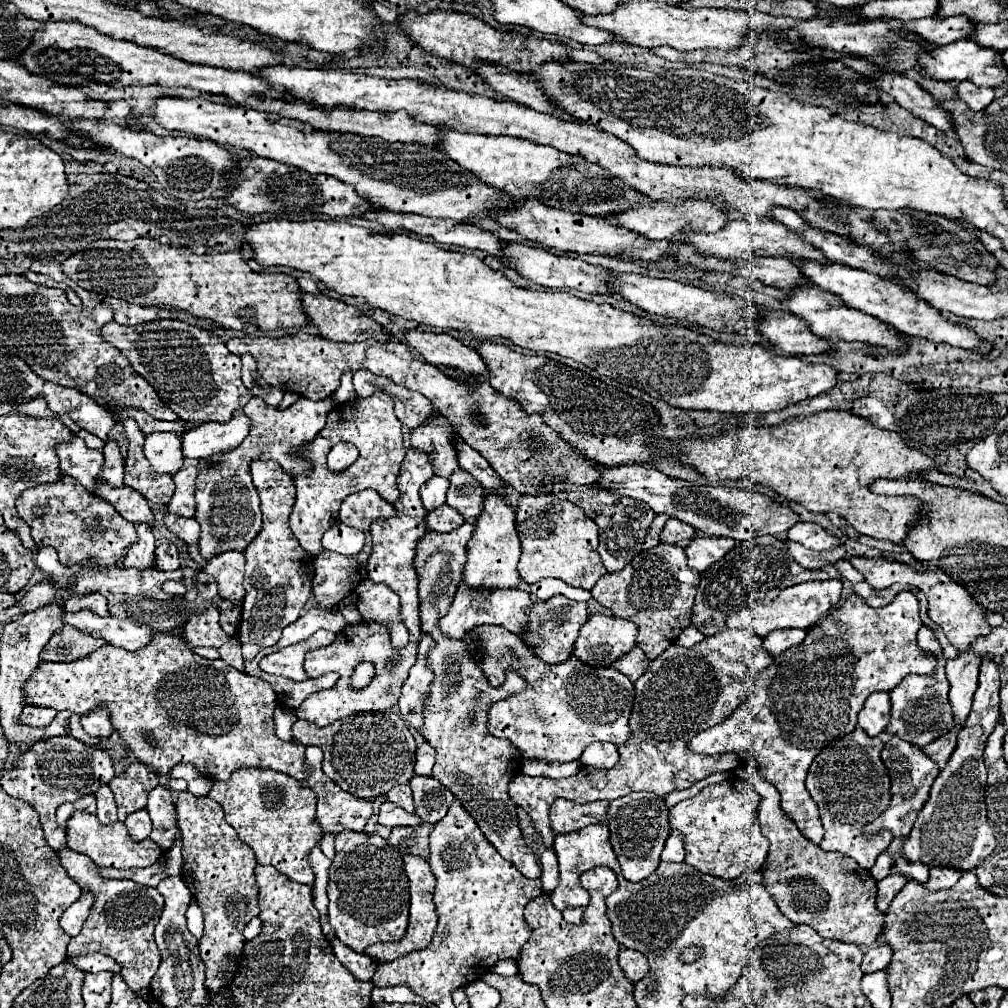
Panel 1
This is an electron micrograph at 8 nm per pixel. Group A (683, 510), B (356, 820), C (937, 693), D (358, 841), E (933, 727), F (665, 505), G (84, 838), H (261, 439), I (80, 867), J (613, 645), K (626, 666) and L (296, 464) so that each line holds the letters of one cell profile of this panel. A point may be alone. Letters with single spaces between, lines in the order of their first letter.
A F
B
C E
D
G
H L
I
J
K

